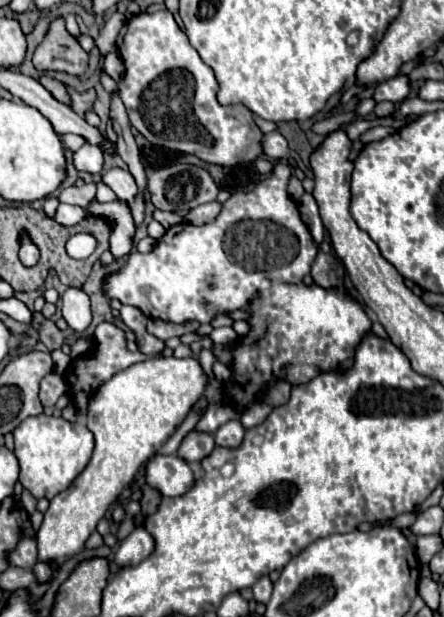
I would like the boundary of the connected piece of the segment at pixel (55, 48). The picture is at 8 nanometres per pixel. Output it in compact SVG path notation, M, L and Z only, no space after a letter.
M57 16L51 20L43 42L33 54L33 64L39 70L61 70L69 74L85 74L89 54L81 48L77 38L73 38L65 28L65 18Z

